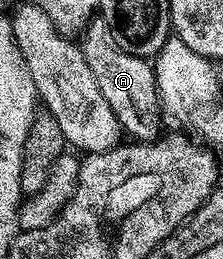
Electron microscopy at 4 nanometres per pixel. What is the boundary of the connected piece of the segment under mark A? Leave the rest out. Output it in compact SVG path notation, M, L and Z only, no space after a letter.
M93 18L87 23L78 41L83 51L85 62L89 62L89 70L97 86L101 90L101 98L109 102L113 114L119 120L120 129L127 132L132 141L157 141L161 136L161 105L159 88L155 85L155 70L152 61L145 56L129 54L129 50L121 50L117 38L109 30L109 22L102 18Z

